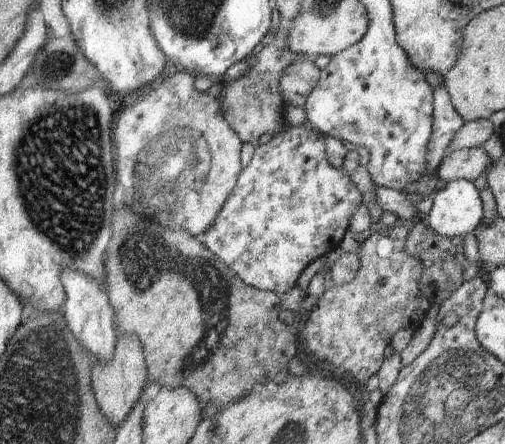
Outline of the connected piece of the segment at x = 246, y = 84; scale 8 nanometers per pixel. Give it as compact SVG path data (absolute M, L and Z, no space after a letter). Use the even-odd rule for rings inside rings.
M281 19L281 27L275 34L274 40L264 46L259 53L250 55L247 58L250 72L246 73L242 79L225 79L219 97L220 105L222 105L222 111L224 111L224 119L230 125L230 129L240 137L242 144L251 143L253 146L257 146L258 139L264 133L279 134L289 127L285 115L289 106L284 103L280 87L278 87L280 75L290 63L294 63L298 59L312 60L313 58L308 57L308 55L292 53L288 49L285 40L288 29L288 22Z

